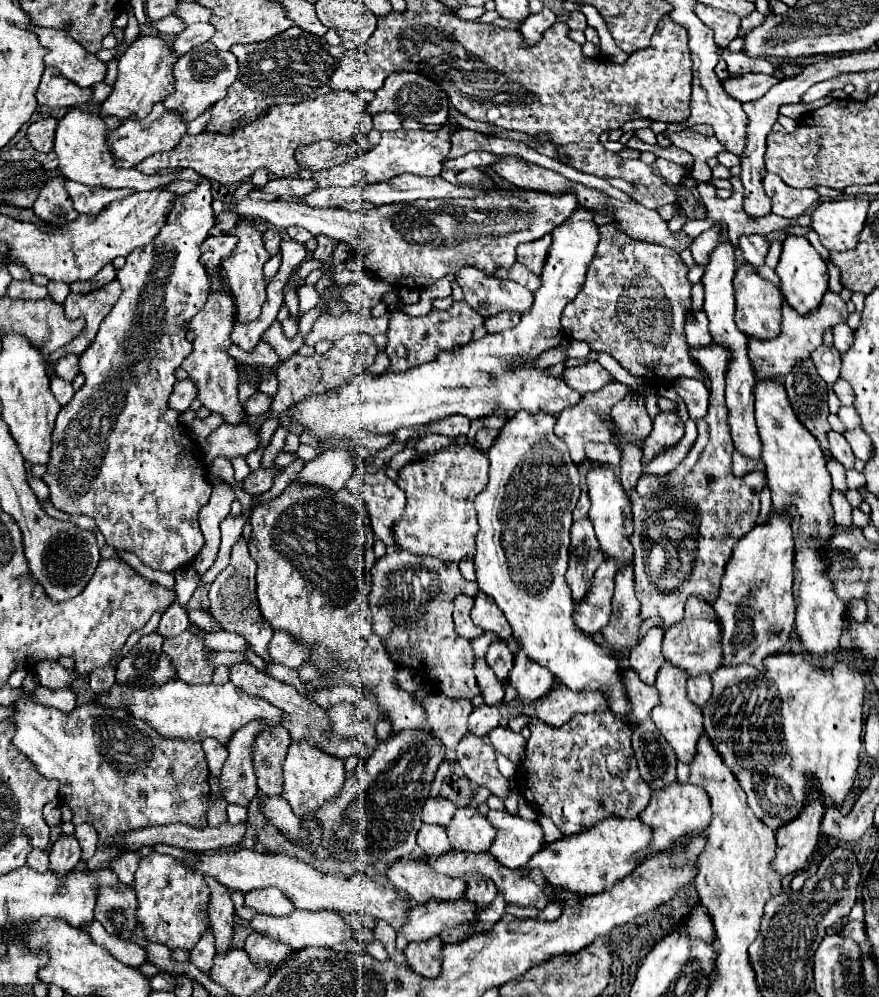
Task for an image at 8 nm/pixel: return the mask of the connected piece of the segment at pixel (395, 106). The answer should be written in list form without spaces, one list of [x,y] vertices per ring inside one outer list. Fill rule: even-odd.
[[[401,72],[401,74],[391,74],[383,88],[375,92],[373,102],[369,102],[369,114],[375,116],[379,112],[399,112],[401,118],[413,118],[421,124],[439,124],[443,126],[447,122],[451,102],[445,90],[437,86],[431,78],[425,78],[423,74],[413,74],[413,72]]]

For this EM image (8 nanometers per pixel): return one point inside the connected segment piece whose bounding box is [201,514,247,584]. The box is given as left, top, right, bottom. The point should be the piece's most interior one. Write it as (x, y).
(231, 528)

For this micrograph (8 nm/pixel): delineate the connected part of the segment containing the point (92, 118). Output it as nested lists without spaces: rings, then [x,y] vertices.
[[[71,108],[61,120],[55,130],[55,154],[59,158],[61,172],[79,184],[87,186],[103,186],[103,188],[131,188],[131,190],[155,190],[159,186],[171,184],[173,180],[199,181],[211,180],[197,174],[195,170],[179,170],[173,174],[163,174],[163,176],[145,176],[137,170],[123,170],[115,168],[115,162],[111,158],[109,146],[107,146],[107,124],[101,122],[101,118],[95,112],[83,110],[83,108]]]

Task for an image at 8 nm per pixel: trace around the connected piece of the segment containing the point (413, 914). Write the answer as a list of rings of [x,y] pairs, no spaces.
[[[465,898],[455,902],[447,900],[429,900],[427,904],[415,906],[409,912],[409,920],[399,930],[407,940],[429,940],[439,936],[445,928],[455,928],[471,918],[475,918],[477,906],[469,906]]]

